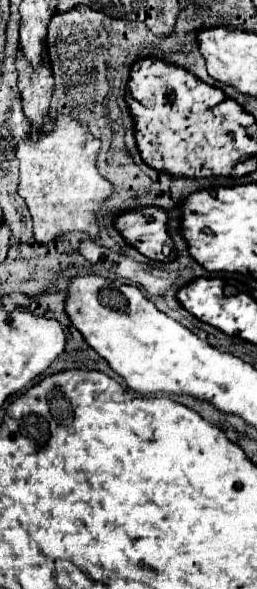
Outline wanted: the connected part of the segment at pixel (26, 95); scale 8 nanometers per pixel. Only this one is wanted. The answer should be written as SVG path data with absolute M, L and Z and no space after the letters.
M18 52L18 56L16 56L16 68L18 68L18 88L22 94L24 114L32 126L42 130L44 118L50 110L52 88L54 88L52 70L46 64L42 64L38 70L34 70L26 62L22 52Z

